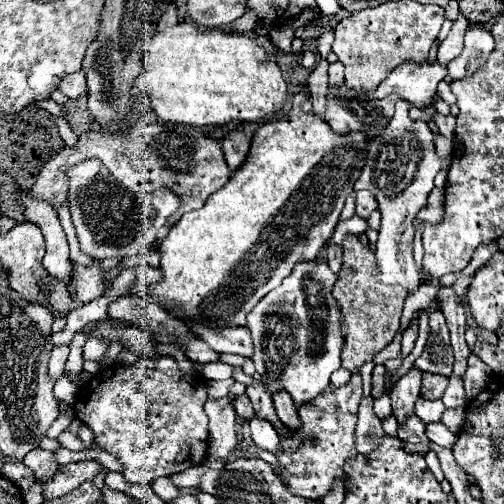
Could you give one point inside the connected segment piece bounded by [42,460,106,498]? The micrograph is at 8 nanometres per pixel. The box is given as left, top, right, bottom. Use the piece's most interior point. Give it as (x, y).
(70, 476)

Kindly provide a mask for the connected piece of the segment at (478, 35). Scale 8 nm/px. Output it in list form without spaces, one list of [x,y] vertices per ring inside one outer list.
[[[480,24],[470,26],[466,32],[466,42],[464,42],[462,54],[448,64],[450,76],[452,78],[470,76],[472,72],[476,72],[476,68],[480,68],[480,64],[484,64],[484,60],[492,52],[492,48],[494,48],[494,38],[484,26],[480,26]]]

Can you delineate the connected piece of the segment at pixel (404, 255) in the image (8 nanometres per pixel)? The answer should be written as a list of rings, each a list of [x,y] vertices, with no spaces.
[[[398,100],[396,112],[388,126],[372,138],[368,146],[368,160],[358,182],[354,184],[354,192],[364,188],[370,190],[380,206],[382,226],[376,242],[378,278],[388,284],[398,284],[408,292],[416,292],[420,286],[420,278],[412,256],[412,220],[426,204],[426,198],[434,188],[434,176],[450,166],[450,158],[436,156],[432,130],[424,120],[410,120],[408,110],[410,104],[406,100]]]

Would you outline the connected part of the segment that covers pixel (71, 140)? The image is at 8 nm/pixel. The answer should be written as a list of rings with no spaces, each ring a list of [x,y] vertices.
[[[55,117],[55,120],[58,127],[58,132],[65,145],[67,147],[75,146],[76,142],[78,142],[79,136],[71,130],[69,124],[65,119],[63,119],[62,117]]]

